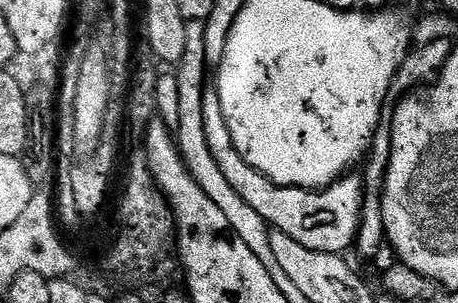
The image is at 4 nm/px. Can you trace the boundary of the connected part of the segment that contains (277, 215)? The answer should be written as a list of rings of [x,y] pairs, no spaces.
[[[207,83],[203,86],[201,119],[205,123],[209,151],[217,167],[221,167],[221,175],[225,175],[233,191],[237,191],[237,195],[241,195],[241,199],[245,199],[245,203],[249,203],[249,207],[253,207],[253,211],[257,211],[257,215],[261,215],[261,219],[265,219],[274,232],[289,235],[289,239],[297,239],[301,247],[322,253],[343,255],[347,248],[350,250],[356,244],[363,205],[363,182],[358,176],[344,175],[325,189],[290,189],[284,185],[275,185],[265,175],[261,175],[261,171],[249,167],[249,163],[241,159],[233,143],[233,135],[229,135],[225,111],[221,111],[218,84]]]

